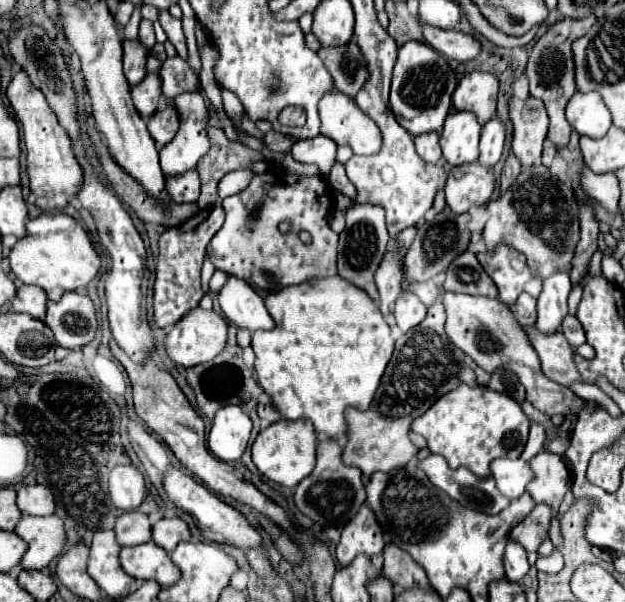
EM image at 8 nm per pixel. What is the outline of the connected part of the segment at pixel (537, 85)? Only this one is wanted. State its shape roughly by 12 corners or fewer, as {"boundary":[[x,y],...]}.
{"boundary":[[594,17],[562,19],[534,43],[526,73],[544,101],[548,139],[570,141],[564,117],[574,95],[570,45]]}

